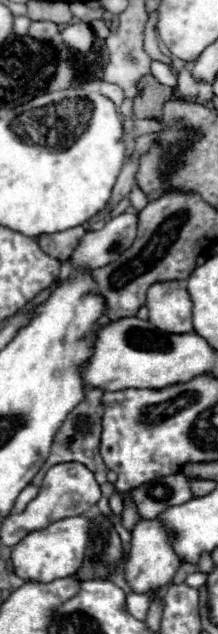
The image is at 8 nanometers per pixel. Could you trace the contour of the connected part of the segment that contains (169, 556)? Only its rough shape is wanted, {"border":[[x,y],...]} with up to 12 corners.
{"border":[[140,520],[124,562],[134,592],[172,582],[180,560],[164,524]]}

